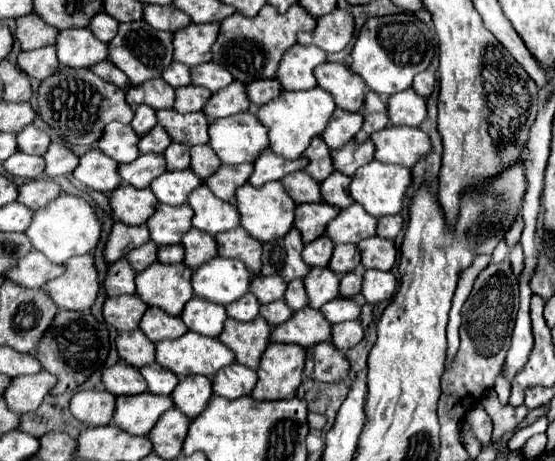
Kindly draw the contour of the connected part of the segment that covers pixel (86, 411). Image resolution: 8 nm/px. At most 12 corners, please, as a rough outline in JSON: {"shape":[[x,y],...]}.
{"shape":[[79,390],[71,412],[87,426],[109,424],[115,394]]}

